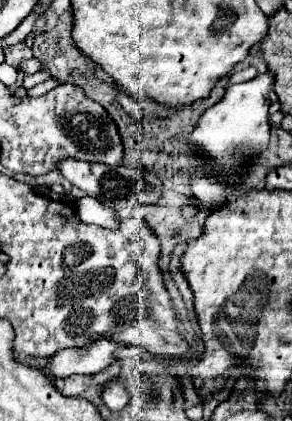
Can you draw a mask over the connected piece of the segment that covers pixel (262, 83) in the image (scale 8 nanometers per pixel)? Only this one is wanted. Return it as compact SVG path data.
M264 72L248 82L232 84L226 88L224 98L208 108L196 130L190 134L190 144L196 152L204 152L206 156L212 156L220 166L232 166L232 158L236 154L256 154L258 150L266 148L268 134L270 134L270 122L268 122L268 92L274 84L272 72Z

